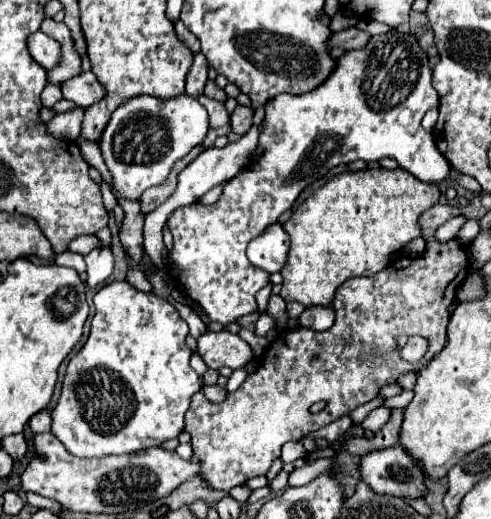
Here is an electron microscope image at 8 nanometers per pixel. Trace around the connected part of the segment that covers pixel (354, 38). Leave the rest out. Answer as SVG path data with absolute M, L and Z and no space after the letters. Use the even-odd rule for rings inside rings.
M351 27L351 29L345 29L345 31L339 31L331 37L329 45L331 47L337 47L337 49L343 49L343 51L349 51L349 49L361 49L365 47L367 39L371 35L367 31L361 31L357 27Z

